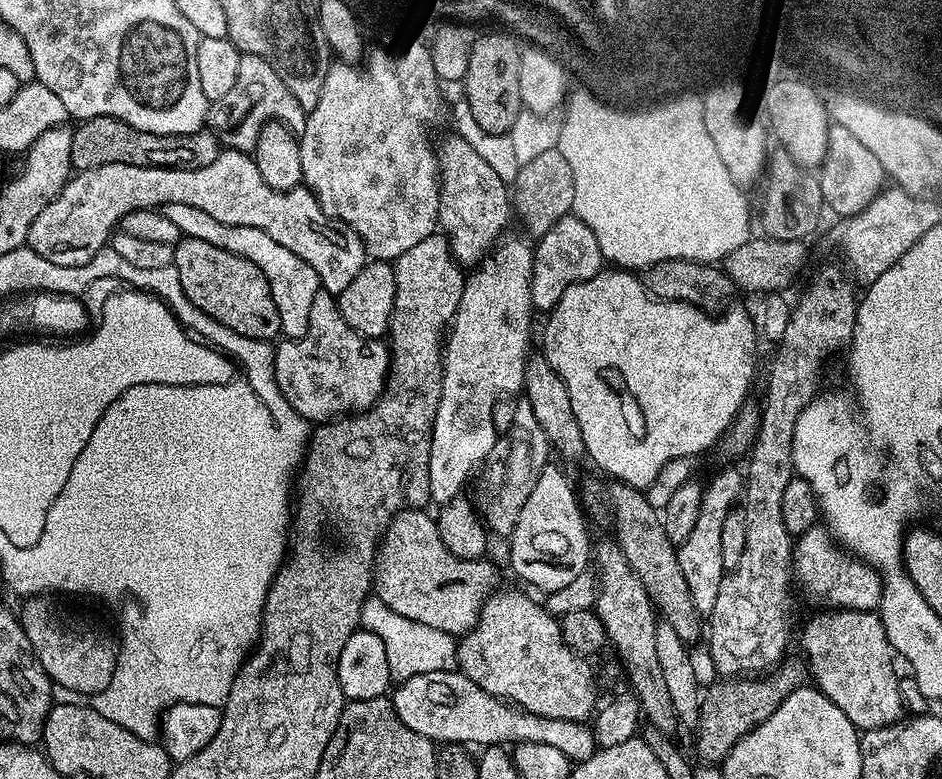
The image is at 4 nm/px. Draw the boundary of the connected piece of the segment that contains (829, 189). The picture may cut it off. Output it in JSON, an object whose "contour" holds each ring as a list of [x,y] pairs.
{"contour":[[[833,123],[829,127],[828,153],[824,156],[824,163],[818,172],[827,211],[837,212],[840,218],[859,216],[881,195],[886,184],[884,168],[878,162],[878,158],[874,158],[874,154],[870,154],[870,150],[866,150],[866,146],[862,146],[862,142],[858,142],[858,138],[850,134],[850,130],[846,130],[838,123]]]}

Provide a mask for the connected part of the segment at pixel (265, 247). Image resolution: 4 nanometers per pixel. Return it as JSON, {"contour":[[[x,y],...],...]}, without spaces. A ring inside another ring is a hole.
{"contour":[[[170,202],[164,205],[162,211],[166,218],[170,218],[170,222],[174,222],[174,226],[178,226],[181,237],[202,238],[202,242],[210,242],[213,246],[222,246],[222,250],[230,250],[230,254],[238,254],[242,258],[254,262],[254,266],[258,266],[258,270],[262,270],[262,274],[266,274],[266,282],[270,282],[270,294],[274,294],[274,306],[278,306],[278,322],[281,333],[290,340],[297,340],[302,338],[302,334],[306,334],[306,330],[310,326],[310,309],[314,307],[314,296],[322,291],[318,274],[314,270],[314,266],[310,266],[310,262],[302,262],[302,258],[298,258],[298,254],[294,254],[294,250],[286,250],[286,246],[274,242],[274,238],[270,238],[270,234],[266,234],[266,230],[258,230],[254,226],[230,226],[226,222],[218,222],[218,218],[210,218],[210,214],[198,210],[198,206],[186,206],[186,202]]]}

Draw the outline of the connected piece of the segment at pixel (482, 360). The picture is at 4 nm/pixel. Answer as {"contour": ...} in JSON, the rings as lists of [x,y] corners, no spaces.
{"contour":[[[505,235],[496,247],[480,261],[476,272],[464,281],[462,298],[452,317],[452,323],[446,332],[442,349],[444,377],[442,394],[432,427],[432,445],[430,446],[430,497],[443,506],[464,492],[464,483],[488,459],[490,450],[494,450],[498,439],[496,432],[496,403],[503,396],[512,396],[524,387],[524,375],[530,359],[528,347],[532,344],[532,257],[533,245],[529,237]]]}

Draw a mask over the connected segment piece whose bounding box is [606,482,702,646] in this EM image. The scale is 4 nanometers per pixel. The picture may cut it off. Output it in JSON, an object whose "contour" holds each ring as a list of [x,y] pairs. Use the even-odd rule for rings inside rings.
{"contour":[[[619,482],[611,486],[613,488],[607,489],[606,497],[610,516],[616,519],[616,543],[626,554],[630,566],[634,566],[638,578],[642,578],[646,590],[652,595],[652,603],[662,613],[663,619],[668,620],[674,630],[678,630],[678,638],[682,638],[685,644],[695,645],[699,641],[696,639],[702,636],[702,614],[696,609],[688,585],[688,574],[678,562],[677,545],[670,542],[661,513],[650,506],[647,495],[641,489]]]}

